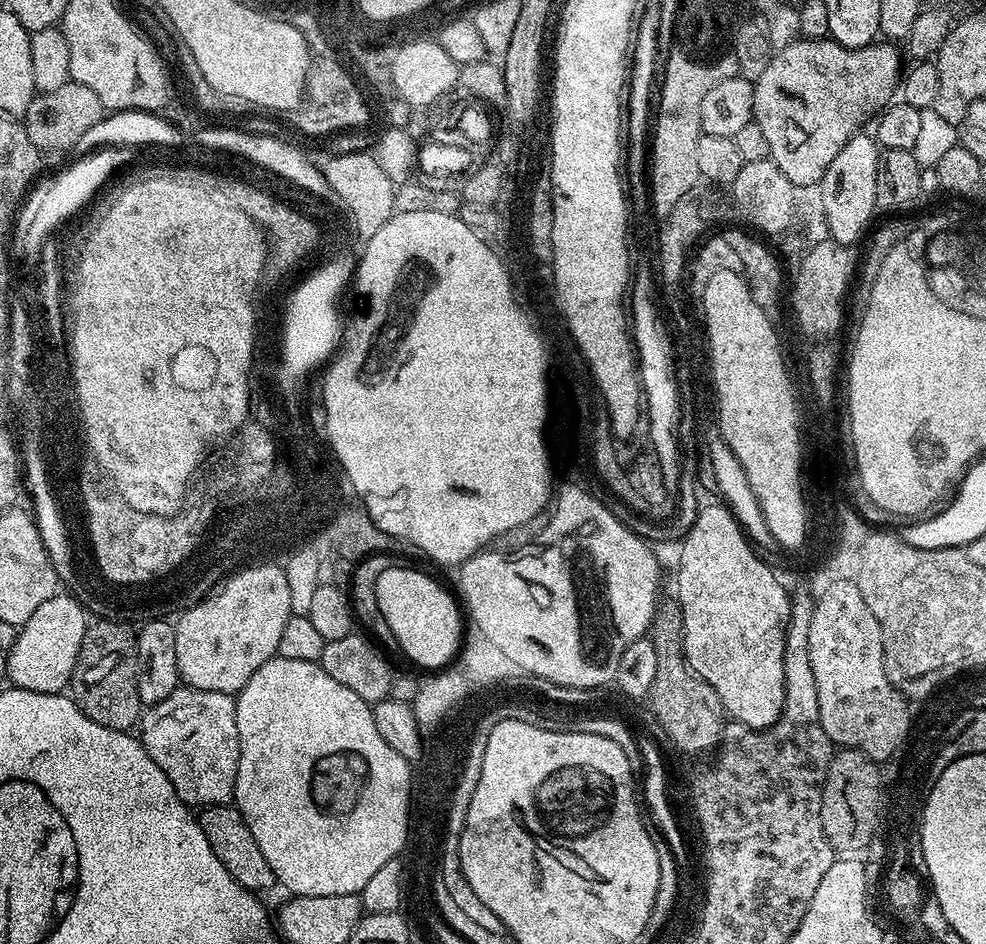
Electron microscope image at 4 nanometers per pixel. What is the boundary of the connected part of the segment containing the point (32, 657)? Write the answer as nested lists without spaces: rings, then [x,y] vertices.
[[[58,594],[54,598],[42,602],[42,606],[38,606],[38,610],[34,610],[34,614],[30,614],[26,623],[19,625],[16,641],[6,652],[8,661],[6,676],[7,679],[12,679],[9,681],[15,687],[22,690],[34,690],[38,694],[60,694],[71,685],[74,666],[78,662],[78,650],[82,646],[82,638],[86,634],[90,620],[86,615],[84,605],[72,594],[66,595]]]

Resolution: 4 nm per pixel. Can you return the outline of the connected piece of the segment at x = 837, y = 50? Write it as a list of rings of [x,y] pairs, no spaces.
[[[801,38],[795,40],[792,44],[783,45],[783,47],[773,55],[770,66],[766,66],[766,70],[762,70],[762,74],[754,81],[752,90],[754,94],[754,106],[752,107],[752,114],[754,123],[758,126],[762,126],[766,142],[770,145],[770,158],[776,163],[778,170],[782,170],[782,174],[786,174],[786,178],[790,178],[792,184],[804,187],[819,185],[820,179],[823,178],[827,168],[830,166],[830,162],[834,162],[834,157],[838,155],[838,150],[842,150],[842,146],[845,142],[847,142],[850,137],[857,135],[857,133],[863,129],[860,127],[862,127],[868,119],[871,121],[877,113],[888,107],[890,101],[895,97],[892,95],[894,95],[895,92],[897,95],[898,85],[902,80],[902,68],[900,72],[900,52],[896,48],[899,47],[892,42],[873,42],[861,48],[847,48],[831,38],[825,38],[823,40]]]

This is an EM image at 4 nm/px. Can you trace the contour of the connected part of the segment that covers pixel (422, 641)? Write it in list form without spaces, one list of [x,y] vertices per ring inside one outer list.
[[[400,566],[378,574],[376,593],[378,609],[393,631],[400,652],[404,651],[418,667],[428,668],[424,670],[440,670],[452,663],[462,648],[462,608],[455,595],[452,597],[434,577]]]

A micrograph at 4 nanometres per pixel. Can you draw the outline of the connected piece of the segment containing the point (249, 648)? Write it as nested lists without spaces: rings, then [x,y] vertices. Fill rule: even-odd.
[[[253,563],[244,566],[224,585],[187,607],[185,623],[176,628],[174,654],[178,654],[178,674],[187,687],[198,690],[214,690],[238,694],[254,678],[254,674],[266,662],[270,662],[278,650],[278,641],[286,622],[293,616],[290,606],[290,582],[286,582],[283,567],[276,564]]]

